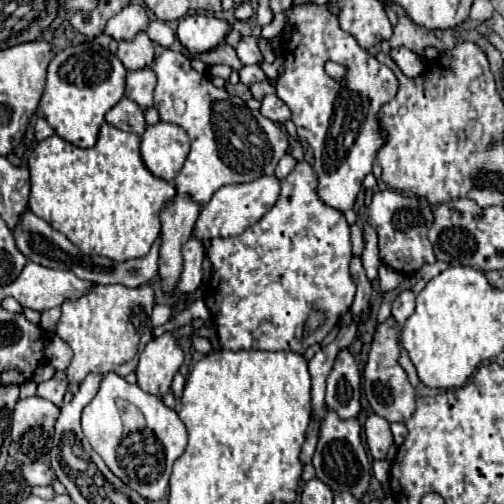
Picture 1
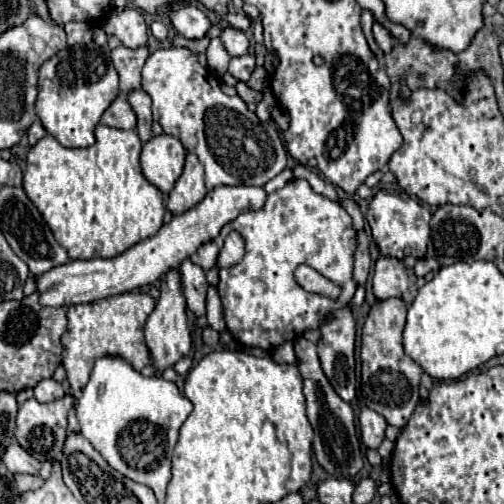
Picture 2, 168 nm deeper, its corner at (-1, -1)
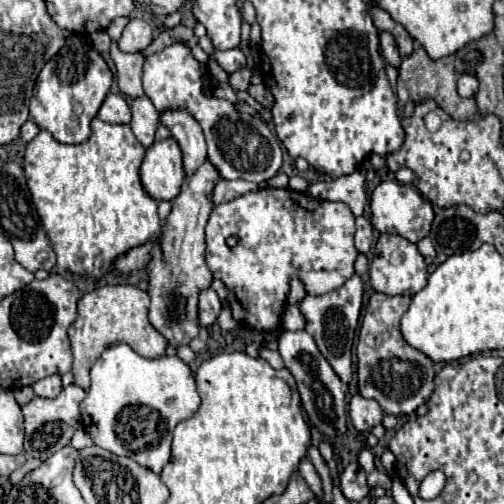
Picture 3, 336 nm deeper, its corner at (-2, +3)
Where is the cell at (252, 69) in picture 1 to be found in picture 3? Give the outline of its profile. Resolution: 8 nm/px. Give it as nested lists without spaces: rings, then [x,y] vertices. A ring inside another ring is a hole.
[[[228,49],[228,51],[214,51],[210,55],[212,61],[216,61],[226,73],[234,73],[246,65],[246,57],[240,49]]]

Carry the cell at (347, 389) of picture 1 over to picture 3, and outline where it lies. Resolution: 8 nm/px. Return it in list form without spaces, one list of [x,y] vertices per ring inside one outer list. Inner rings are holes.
[[[354,273],[340,289],[334,289],[332,293],[324,295],[308,295],[300,303],[300,313],[306,319],[306,331],[314,337],[320,353],[328,359],[336,375],[348,383],[352,379],[352,341],[354,331],[358,325],[362,307],[362,279],[358,273]]]

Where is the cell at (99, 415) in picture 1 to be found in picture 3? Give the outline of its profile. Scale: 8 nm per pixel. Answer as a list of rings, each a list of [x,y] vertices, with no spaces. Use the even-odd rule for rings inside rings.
[[[118,343],[102,353],[90,377],[90,391],[82,401],[82,417],[84,421],[86,417],[90,419],[84,423],[86,433],[98,447],[114,455],[126,455],[154,473],[160,473],[170,461],[174,427],[196,415],[200,407],[200,395],[190,365],[176,355],[156,359],[140,357],[126,343]]]

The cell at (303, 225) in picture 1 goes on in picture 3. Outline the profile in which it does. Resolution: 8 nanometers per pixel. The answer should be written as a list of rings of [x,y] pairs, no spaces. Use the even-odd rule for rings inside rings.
[[[260,189],[244,193],[224,205],[216,205],[214,213],[206,225],[206,261],[214,277],[222,279],[230,289],[228,303],[234,319],[244,327],[254,327],[258,331],[274,331],[284,317],[284,303],[290,289],[290,279],[300,277],[306,291],[312,295],[322,295],[338,289],[346,279],[354,275],[354,259],[358,255],[354,247],[354,215],[346,203],[316,201],[306,193],[296,193],[290,189]],[[228,237],[238,237],[234,247],[228,247]]]

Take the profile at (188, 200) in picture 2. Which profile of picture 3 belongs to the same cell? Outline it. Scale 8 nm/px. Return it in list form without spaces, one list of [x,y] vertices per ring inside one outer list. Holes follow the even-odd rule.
[[[166,109],[160,113],[160,123],[166,125],[178,141],[184,155],[186,175],[192,175],[206,157],[206,141],[200,123],[186,109]]]

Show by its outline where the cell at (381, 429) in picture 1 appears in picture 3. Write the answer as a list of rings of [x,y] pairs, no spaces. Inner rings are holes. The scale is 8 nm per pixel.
[[[352,395],[348,403],[348,413],[350,413],[352,425],[358,431],[370,431],[374,425],[382,423],[382,417],[384,417],[384,411],[380,409],[376,401],[360,397],[360,395]]]

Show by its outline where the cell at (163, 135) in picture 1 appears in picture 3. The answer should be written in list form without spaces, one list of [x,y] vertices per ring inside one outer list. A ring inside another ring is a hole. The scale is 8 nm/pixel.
[[[172,137],[156,141],[150,149],[146,149],[146,157],[140,167],[140,181],[144,191],[152,199],[176,199],[182,189],[182,183],[186,181],[186,173],[182,167],[180,147]]]

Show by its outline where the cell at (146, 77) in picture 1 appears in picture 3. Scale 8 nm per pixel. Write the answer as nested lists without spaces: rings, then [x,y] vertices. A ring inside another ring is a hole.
[[[148,97],[132,99],[130,105],[132,105],[130,127],[136,135],[136,139],[148,149],[154,143],[154,133],[156,133],[156,127],[158,127],[160,113],[154,109],[154,105]]]

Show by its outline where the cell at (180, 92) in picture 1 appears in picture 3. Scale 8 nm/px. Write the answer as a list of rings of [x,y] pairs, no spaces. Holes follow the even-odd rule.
[[[174,43],[146,57],[142,83],[146,97],[160,113],[174,107],[186,107],[198,119],[208,143],[208,159],[220,171],[222,179],[246,179],[252,183],[262,183],[278,173],[282,165],[278,137],[268,129],[260,115],[238,113],[230,101],[216,99],[212,95],[206,67],[192,57],[186,45]]]

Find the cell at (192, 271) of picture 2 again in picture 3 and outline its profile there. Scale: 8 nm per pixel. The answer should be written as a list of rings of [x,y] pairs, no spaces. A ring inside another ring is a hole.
[[[212,287],[200,293],[200,325],[202,327],[212,327],[214,321],[218,319],[220,309],[222,309],[220,299]]]

